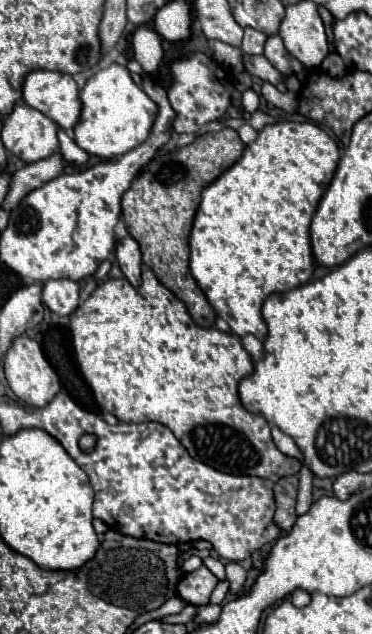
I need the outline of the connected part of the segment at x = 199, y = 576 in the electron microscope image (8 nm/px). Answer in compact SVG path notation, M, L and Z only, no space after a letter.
M201 566L199 570L185 574L177 590L185 602L195 604L195 606L205 606L209 604L209 596L215 586L217 586L217 578L211 574L207 566Z

